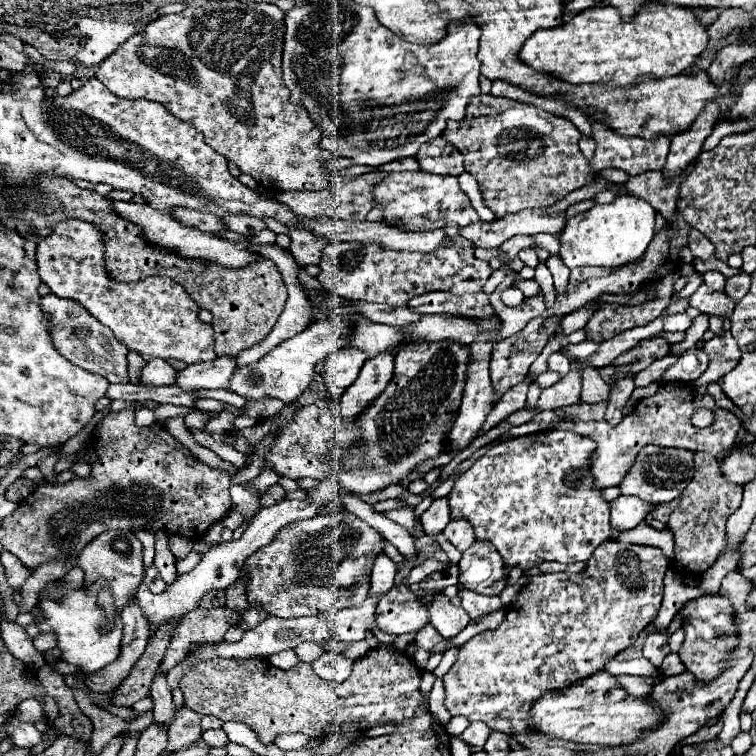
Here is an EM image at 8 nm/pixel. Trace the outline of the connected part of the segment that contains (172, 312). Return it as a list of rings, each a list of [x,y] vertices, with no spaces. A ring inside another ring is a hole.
[[[77,218],[59,222],[51,236],[37,246],[37,266],[41,280],[53,294],[83,304],[101,324],[113,330],[119,342],[123,342],[129,350],[139,352],[145,362],[151,358],[175,358],[185,364],[197,364],[215,358],[211,324],[199,322],[199,308],[185,294],[183,286],[163,276],[131,284],[119,284],[107,276],[103,240],[95,224]]]

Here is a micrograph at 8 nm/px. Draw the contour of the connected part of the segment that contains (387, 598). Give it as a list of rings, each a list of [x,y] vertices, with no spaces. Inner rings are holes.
[[[401,584],[391,588],[377,604],[377,624],[383,632],[399,636],[409,632],[419,632],[429,624],[427,604],[419,602],[419,598],[409,590],[409,586]]]

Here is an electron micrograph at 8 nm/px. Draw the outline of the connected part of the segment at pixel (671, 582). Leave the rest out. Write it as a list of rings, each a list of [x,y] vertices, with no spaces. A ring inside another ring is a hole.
[[[669,568],[667,574],[665,574],[665,596],[663,596],[663,604],[661,604],[661,610],[655,618],[655,626],[667,626],[675,614],[689,602],[689,600],[695,600],[699,596],[705,596],[705,590],[697,588],[697,586],[685,586],[679,578],[679,574]]]

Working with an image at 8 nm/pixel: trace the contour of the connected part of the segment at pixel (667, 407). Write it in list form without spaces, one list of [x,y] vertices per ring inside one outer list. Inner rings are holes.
[[[663,382],[659,386],[657,394],[651,398],[641,400],[635,406],[635,412],[625,416],[619,426],[611,426],[605,420],[597,422],[561,422],[555,428],[569,428],[573,432],[585,434],[597,442],[595,456],[591,460],[591,470],[595,474],[595,484],[599,488],[609,488],[609,486],[619,486],[619,482],[625,478],[627,470],[631,470],[639,450],[647,444],[655,446],[673,446],[673,448],[687,448],[691,452],[703,450],[713,456],[719,452],[727,452],[735,446],[735,436],[741,430],[741,422],[737,426],[737,416],[733,412],[727,412],[719,408],[713,400],[711,394],[697,396],[693,384],[687,382]],[[673,384],[673,386],[671,386]],[[707,406],[715,412],[715,424],[709,428],[695,428],[691,424],[691,414],[699,408]]]

